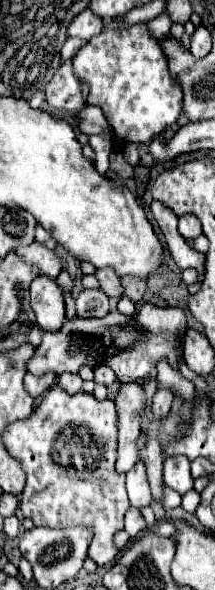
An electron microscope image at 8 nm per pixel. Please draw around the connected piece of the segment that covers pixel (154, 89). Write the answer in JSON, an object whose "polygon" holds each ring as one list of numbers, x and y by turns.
{"polygon":[[120,17,110,19,102,33,86,41,76,57,72,57,72,65,78,81,88,89,86,103,102,109,112,133,122,143,148,143,154,135,162,133,166,127,172,127,182,113,182,89,178,79,168,69,168,59,162,51,160,39,150,33,148,25,126,25]]}

